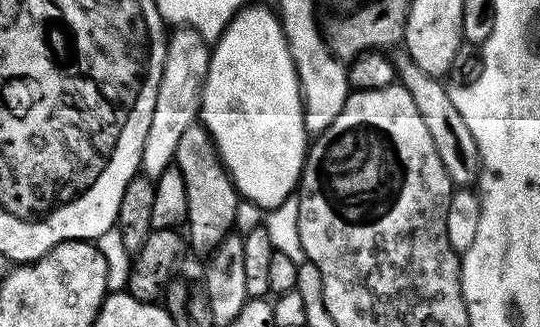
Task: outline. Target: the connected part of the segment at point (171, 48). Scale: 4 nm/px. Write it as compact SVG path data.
M177 27L169 33L166 41L166 57L160 74L160 86L156 90L156 110L152 110L155 126L174 124L173 137L177 139L186 126L192 124L200 108L202 83L206 80L210 65L211 47L198 31Z

